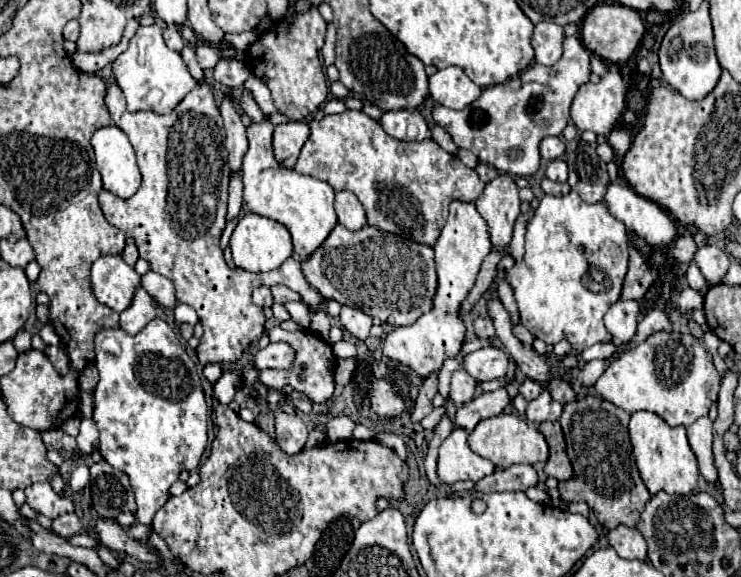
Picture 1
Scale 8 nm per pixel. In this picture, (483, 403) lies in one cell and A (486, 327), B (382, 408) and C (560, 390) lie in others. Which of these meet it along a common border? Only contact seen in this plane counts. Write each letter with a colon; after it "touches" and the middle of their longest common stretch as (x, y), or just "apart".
A: apart
B: apart
C: apart

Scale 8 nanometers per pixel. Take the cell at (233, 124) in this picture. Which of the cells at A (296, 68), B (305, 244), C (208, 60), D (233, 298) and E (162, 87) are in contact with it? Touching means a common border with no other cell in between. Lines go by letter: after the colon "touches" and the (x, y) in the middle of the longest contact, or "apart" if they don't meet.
A: apart
B: touches (247, 147)
C: apart
D: touches (225, 134)
E: apart

